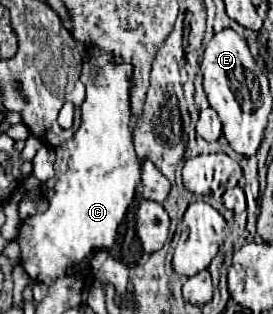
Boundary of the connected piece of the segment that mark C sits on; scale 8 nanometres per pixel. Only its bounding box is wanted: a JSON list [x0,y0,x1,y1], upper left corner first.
[17,45,141,285]

